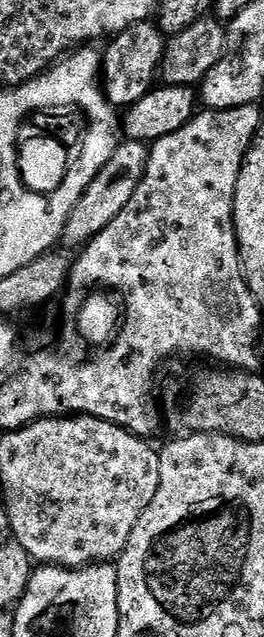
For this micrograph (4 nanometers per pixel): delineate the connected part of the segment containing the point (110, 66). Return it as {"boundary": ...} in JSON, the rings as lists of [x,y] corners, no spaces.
{"boundary":[[[152,22],[131,24],[125,32],[118,32],[107,41],[108,49],[102,52],[102,91],[113,108],[127,110],[138,102],[138,98],[146,98],[146,94],[152,91],[160,75],[165,43],[164,33]]]}

